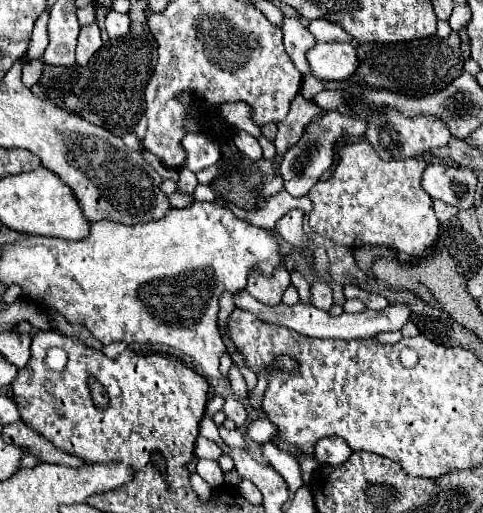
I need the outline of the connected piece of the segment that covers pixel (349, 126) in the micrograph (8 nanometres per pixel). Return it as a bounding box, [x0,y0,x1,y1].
[279,112,365,196]

